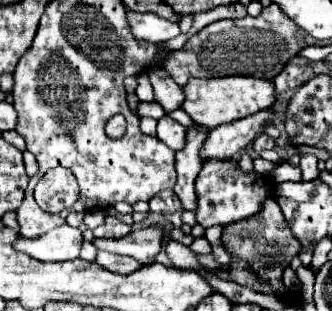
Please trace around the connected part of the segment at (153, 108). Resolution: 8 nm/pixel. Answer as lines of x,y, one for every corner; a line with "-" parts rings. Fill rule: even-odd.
140,103
138,105
138,117
152,117
152,119
160,119
164,117
164,109
160,105
152,103

